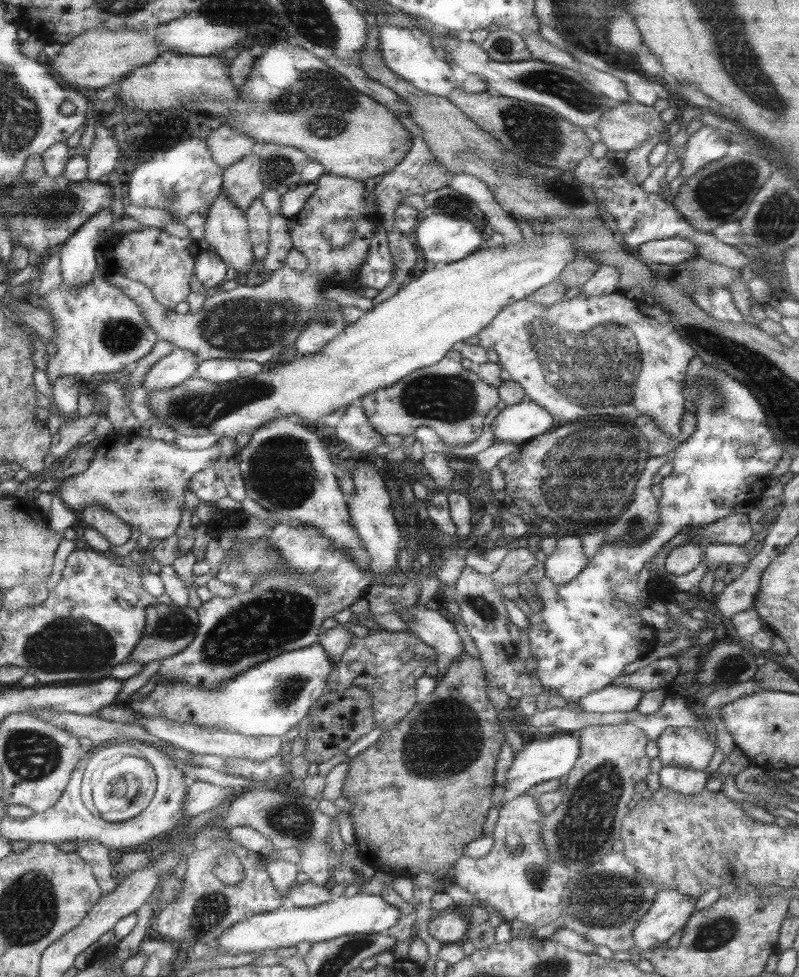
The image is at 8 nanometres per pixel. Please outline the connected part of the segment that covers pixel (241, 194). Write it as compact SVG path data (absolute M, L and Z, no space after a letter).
M255 151L243 155L239 161L223 169L221 192L243 212L263 191L263 183L259 177L259 155Z

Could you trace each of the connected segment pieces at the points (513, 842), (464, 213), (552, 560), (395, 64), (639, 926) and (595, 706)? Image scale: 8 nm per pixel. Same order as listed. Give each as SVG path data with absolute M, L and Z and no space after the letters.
M522 795L506 798L500 807L497 821L495 822L491 838L493 843L488 853L481 858L469 858L461 856L453 863L453 883L469 892L479 904L489 911L495 911L504 922L512 920L520 920L531 930L554 923L560 916L560 900L559 896L571 873L567 867L559 861L555 861L547 855L539 831L542 828L542 813L539 811L535 796Z
M445 185L440 190L427 192L422 196L425 210L418 211L420 218L429 214L443 214L461 220L474 222L476 226L484 226L482 212L465 196L454 192Z
M557 536L555 552L547 555L544 561L544 576L556 587L561 586L573 580L587 562L581 547L581 538Z
M387 24L378 25L376 29L379 53L381 53L383 63L403 81L409 82L420 91L439 97L446 97L453 87L457 87L449 68L450 64L445 58L437 56L437 50L414 32L407 28Z
M659 889L647 912L631 930L634 950L644 952L667 941L683 928L689 914L693 912L695 902L693 897L677 893L675 889Z
M608 685L588 692L576 704L577 708L587 713L630 712L635 710L642 694L639 690Z

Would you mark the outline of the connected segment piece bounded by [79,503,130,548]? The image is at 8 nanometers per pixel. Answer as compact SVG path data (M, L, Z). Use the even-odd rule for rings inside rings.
M97 503L85 505L83 511L79 512L79 517L89 528L97 530L109 542L110 548L125 544L129 538L129 525L119 520L103 505L97 505Z

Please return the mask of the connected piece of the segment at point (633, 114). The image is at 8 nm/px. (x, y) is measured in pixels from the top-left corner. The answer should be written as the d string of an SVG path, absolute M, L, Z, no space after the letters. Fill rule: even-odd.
M629 102L614 104L595 124L599 142L614 153L626 153L666 130L666 126L652 106Z

